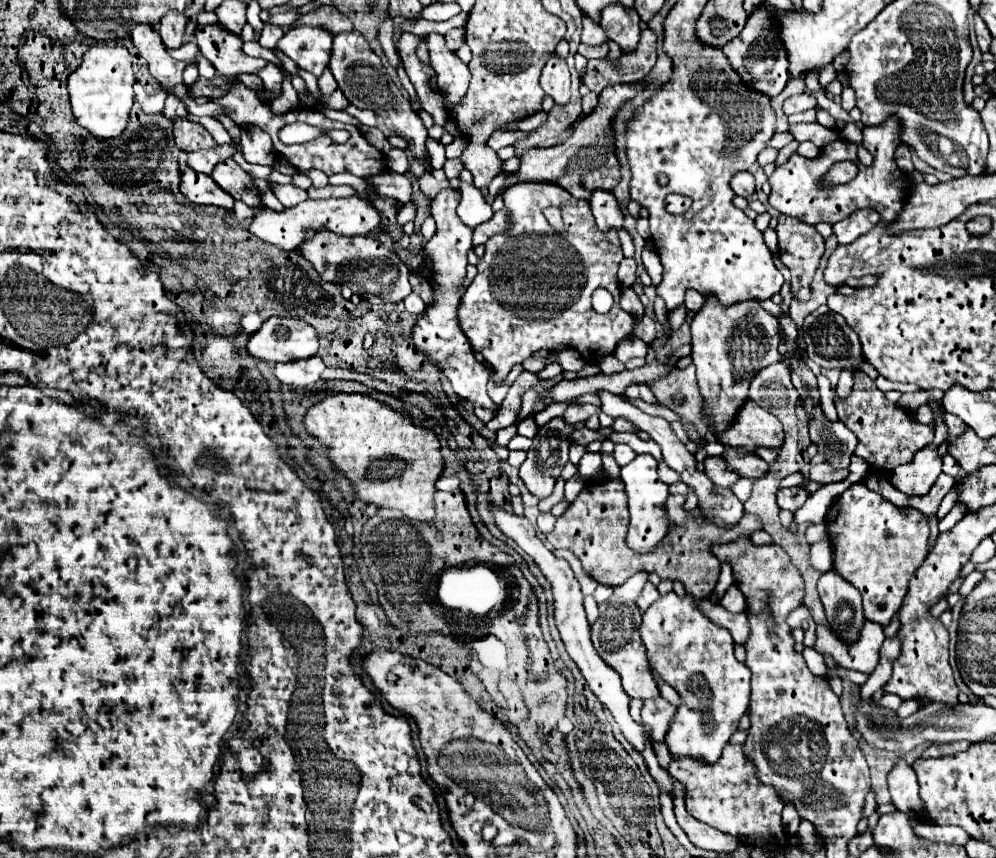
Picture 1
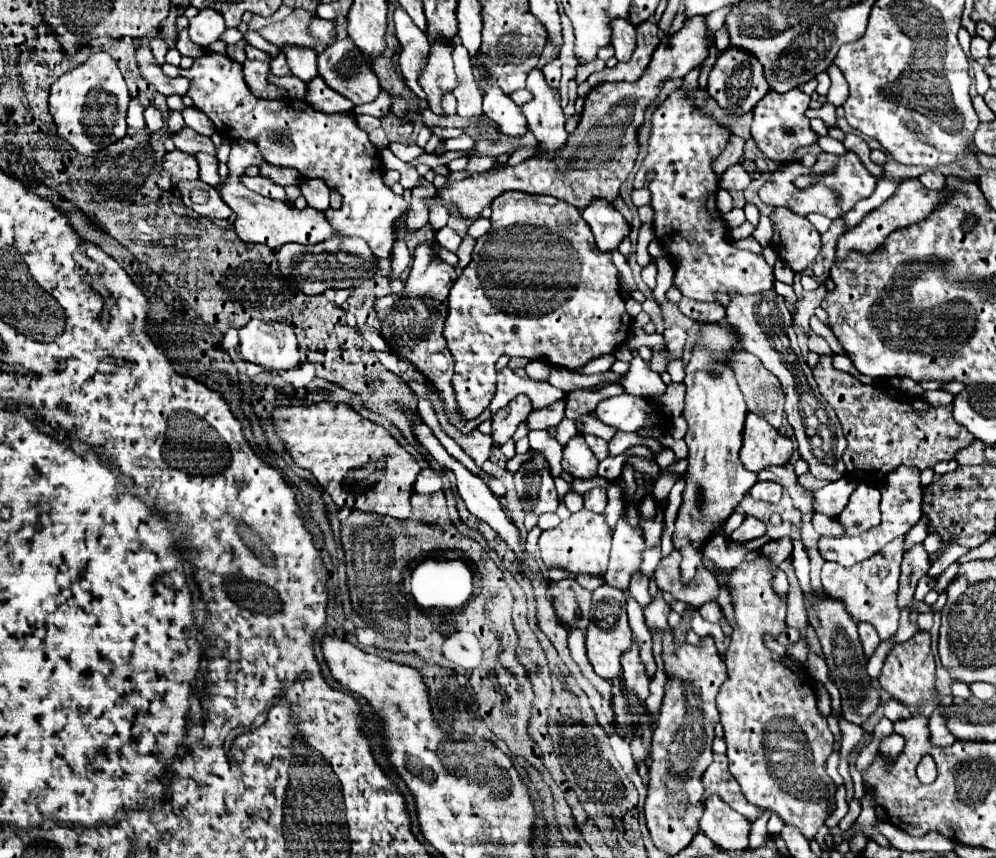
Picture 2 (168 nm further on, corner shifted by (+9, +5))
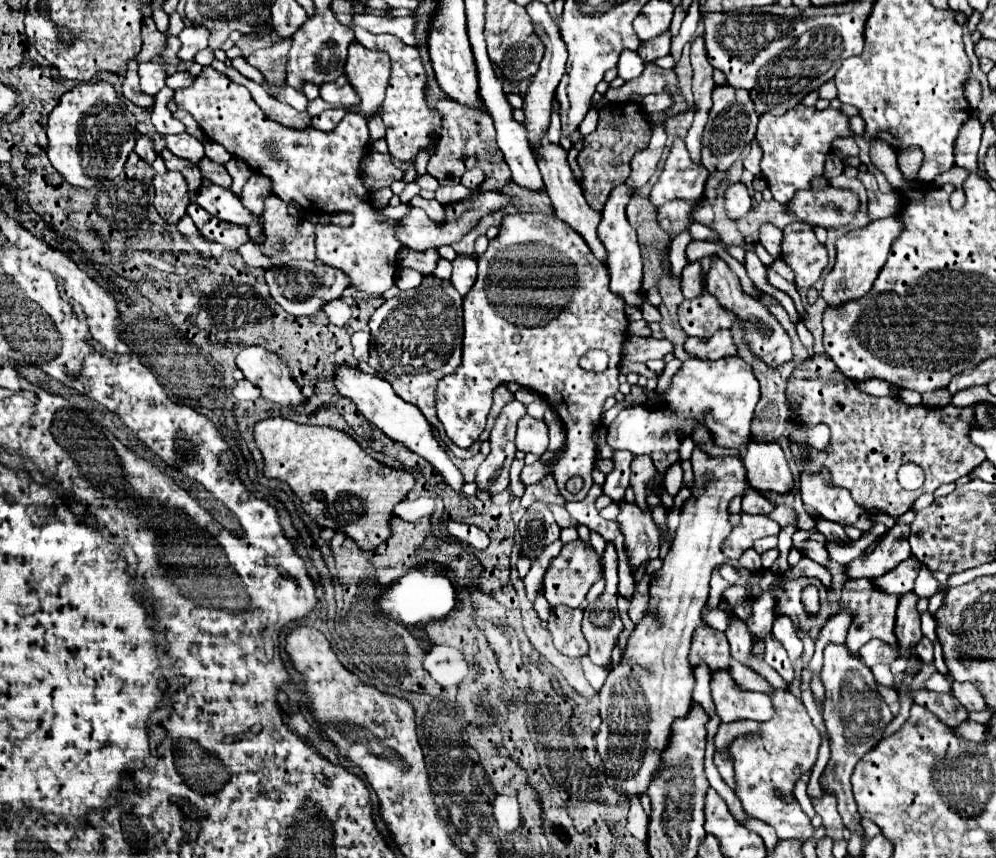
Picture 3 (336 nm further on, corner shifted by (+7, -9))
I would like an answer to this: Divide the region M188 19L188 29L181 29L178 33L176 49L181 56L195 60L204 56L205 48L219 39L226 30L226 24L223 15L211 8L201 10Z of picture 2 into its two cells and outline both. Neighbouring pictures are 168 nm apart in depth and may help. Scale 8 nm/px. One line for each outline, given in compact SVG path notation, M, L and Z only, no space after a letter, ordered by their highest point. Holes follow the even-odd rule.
M201 10L193 18L188 18L188 36L195 45L205 49L219 39L225 32L226 24L223 15L216 10Z
M181 29L180 33L178 33L178 39L176 43L176 49L181 54L181 56L188 56L189 58L199 58L200 56L204 56L207 52L206 49L203 49L202 46L195 45L188 36L188 29Z

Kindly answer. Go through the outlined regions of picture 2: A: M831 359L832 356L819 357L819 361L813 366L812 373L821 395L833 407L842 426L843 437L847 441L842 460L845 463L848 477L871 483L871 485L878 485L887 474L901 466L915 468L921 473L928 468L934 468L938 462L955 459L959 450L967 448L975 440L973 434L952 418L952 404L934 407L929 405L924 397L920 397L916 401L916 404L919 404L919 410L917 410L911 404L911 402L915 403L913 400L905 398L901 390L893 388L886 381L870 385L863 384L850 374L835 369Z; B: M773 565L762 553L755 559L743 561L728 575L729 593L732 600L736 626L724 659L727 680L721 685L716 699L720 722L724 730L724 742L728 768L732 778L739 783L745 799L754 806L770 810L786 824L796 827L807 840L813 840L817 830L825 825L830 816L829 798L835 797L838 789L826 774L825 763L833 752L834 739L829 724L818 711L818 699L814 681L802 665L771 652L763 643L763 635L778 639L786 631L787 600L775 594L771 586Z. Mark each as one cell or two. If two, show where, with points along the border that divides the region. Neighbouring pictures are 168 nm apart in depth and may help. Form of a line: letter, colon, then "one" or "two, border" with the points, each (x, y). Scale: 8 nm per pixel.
A: one
B: one

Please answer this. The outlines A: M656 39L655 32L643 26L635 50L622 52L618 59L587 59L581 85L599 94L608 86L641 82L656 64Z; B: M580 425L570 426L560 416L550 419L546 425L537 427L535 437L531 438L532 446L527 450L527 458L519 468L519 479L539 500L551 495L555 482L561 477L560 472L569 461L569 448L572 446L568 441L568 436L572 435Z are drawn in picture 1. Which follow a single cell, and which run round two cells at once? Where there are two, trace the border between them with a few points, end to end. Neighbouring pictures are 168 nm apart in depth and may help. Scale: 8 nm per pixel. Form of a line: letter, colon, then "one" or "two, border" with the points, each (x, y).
A: one
B: one

